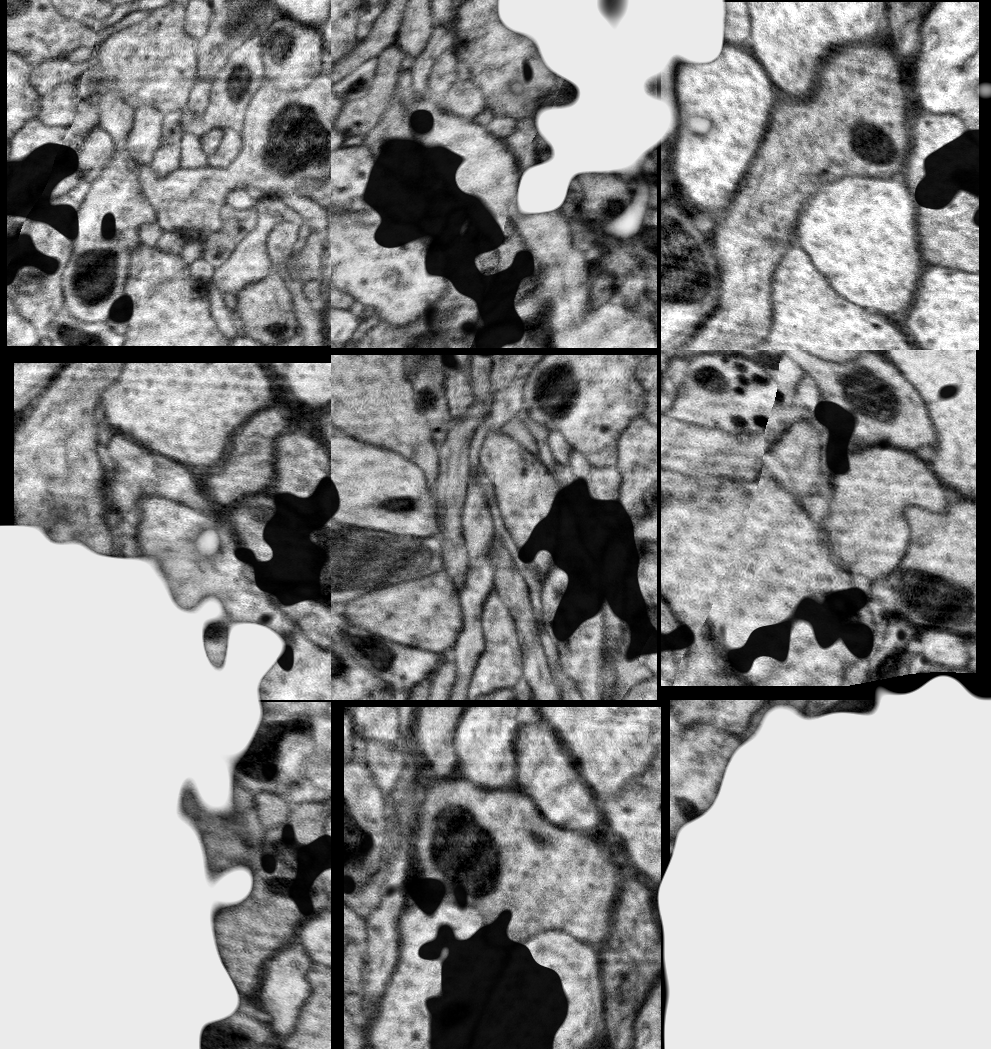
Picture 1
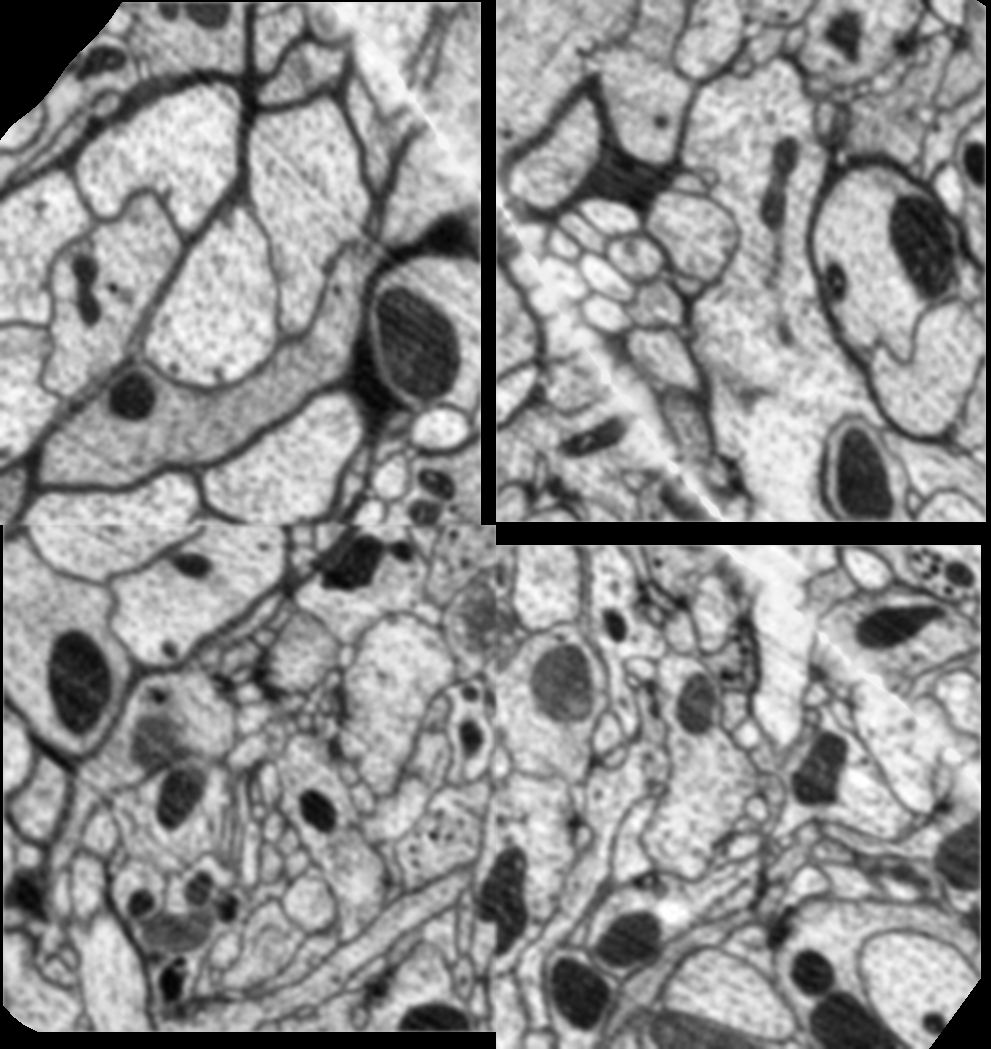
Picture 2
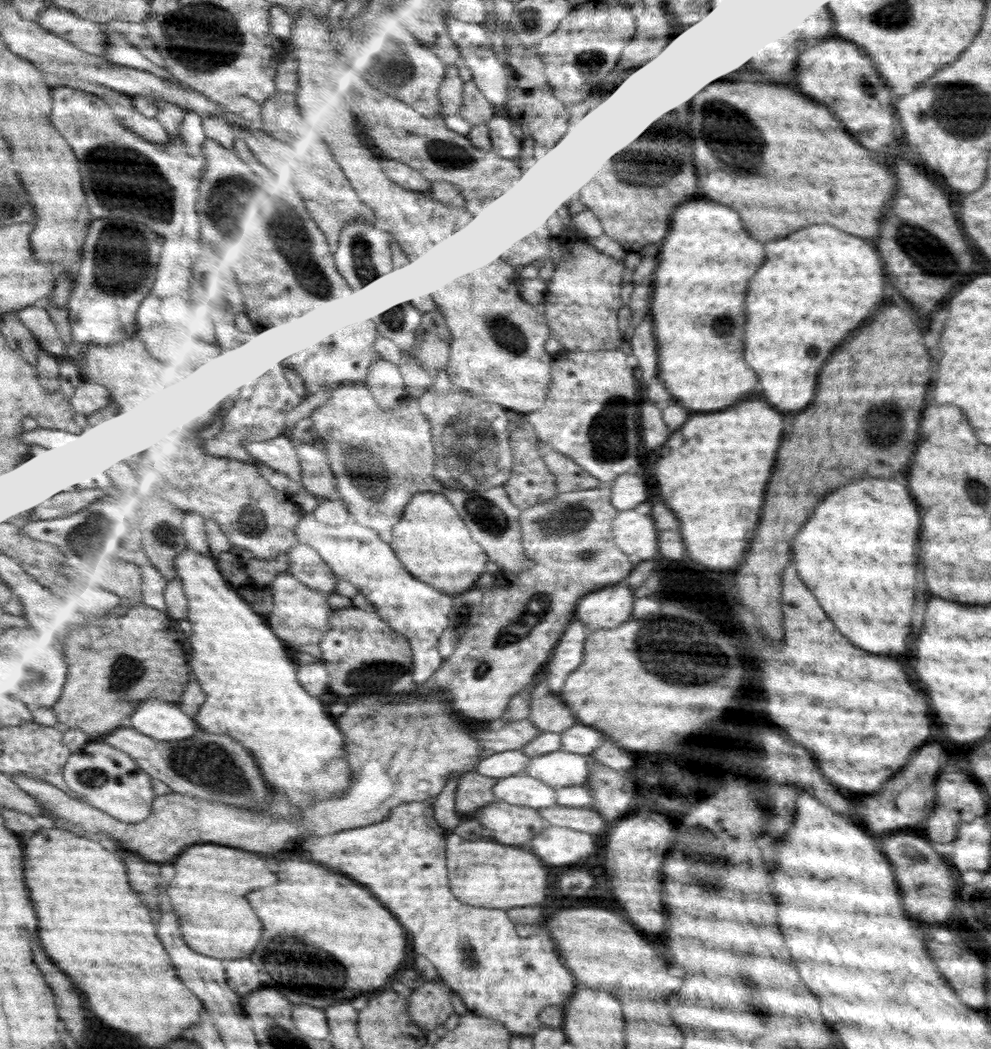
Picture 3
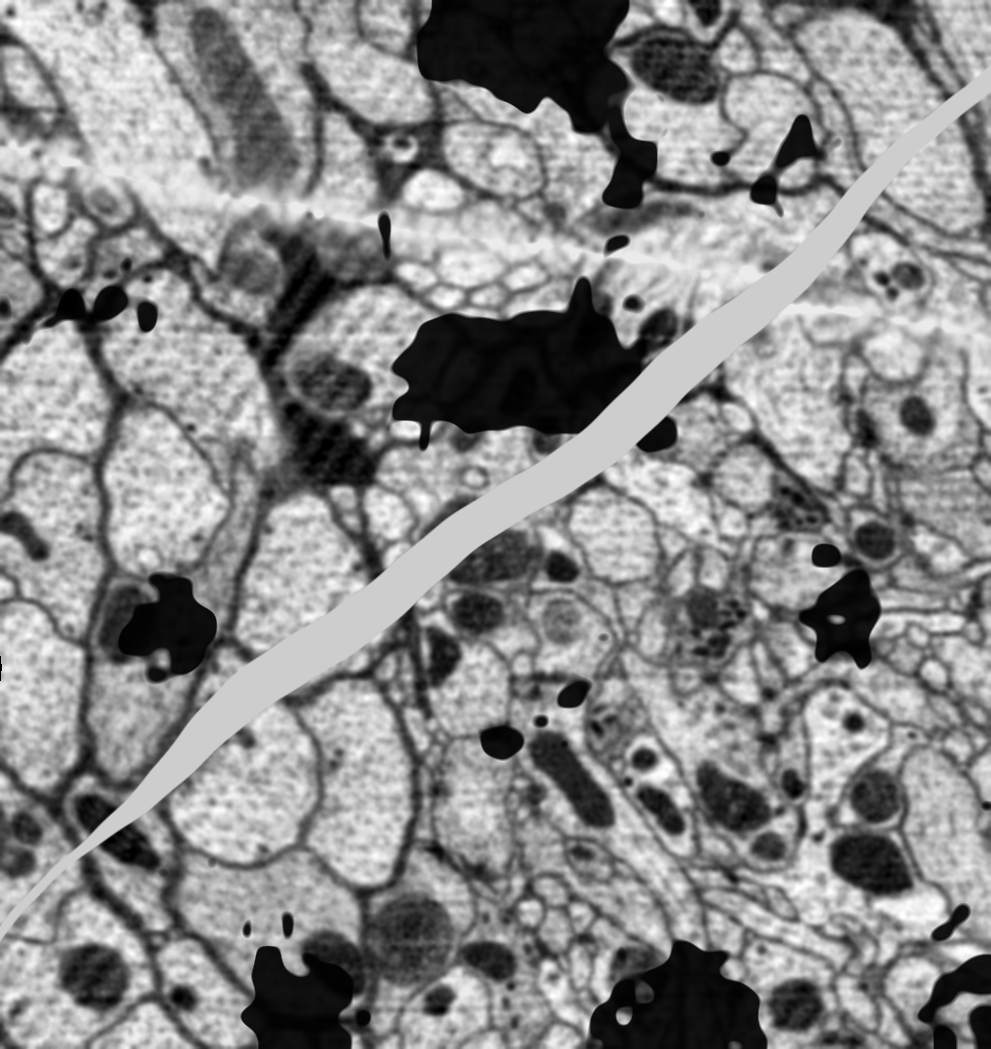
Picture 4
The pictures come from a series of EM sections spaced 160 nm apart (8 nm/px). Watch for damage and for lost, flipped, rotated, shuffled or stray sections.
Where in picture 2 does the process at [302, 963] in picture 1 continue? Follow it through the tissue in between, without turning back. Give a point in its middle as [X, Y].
[507, 398]

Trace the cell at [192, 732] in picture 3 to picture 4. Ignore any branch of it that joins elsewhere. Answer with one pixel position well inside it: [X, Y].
[892, 357]

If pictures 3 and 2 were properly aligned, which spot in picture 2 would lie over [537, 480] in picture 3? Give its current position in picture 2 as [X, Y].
[455, 559]

